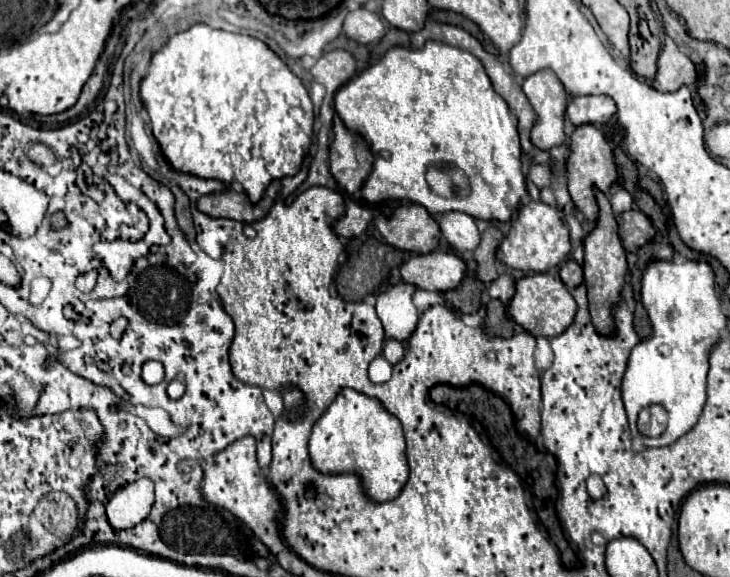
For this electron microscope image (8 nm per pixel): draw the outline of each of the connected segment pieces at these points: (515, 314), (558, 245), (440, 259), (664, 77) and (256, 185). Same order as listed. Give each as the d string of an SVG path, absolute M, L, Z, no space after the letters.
M525 274L523 278L519 278L515 282L515 294L507 306L509 318L515 324L523 326L535 338L537 336L553 338L553 336L561 334L573 322L575 312L577 312L577 304L573 300L571 292L561 282L561 278L551 276L551 274Z
M529 202L521 206L517 220L511 224L509 234L497 248L497 260L509 268L523 272L547 272L555 268L559 262L563 262L569 252L569 228L565 224L563 212L543 202Z
M453 252L417 254L401 264L401 278L423 290L445 292L457 288L465 272L465 262Z
M665 38L657 58L657 74L651 80L651 86L659 92L671 92L683 84L693 84L695 80L697 74L693 62L671 38Z
M191 24L187 30L173 34L161 50L157 50L151 56L151 64L147 74L141 80L141 90L139 90L141 102L151 118L151 130L153 136L157 138L163 158L171 164L173 170L181 172L181 174L191 174L197 178L209 178L209 180L219 180L225 184L233 184L239 182L243 186L243 192L247 194L247 198L255 204L259 202L259 198L263 196L265 188L271 184L271 180L277 178L285 178L285 176L293 176L299 172L303 158L311 146L311 138L313 138L313 104L309 98L309 92L305 90L303 82L299 76L295 76L291 72L291 68L259 38L247 36L247 34L235 34L235 32L227 32L227 30L219 30L219 28L211 28L209 24Z

